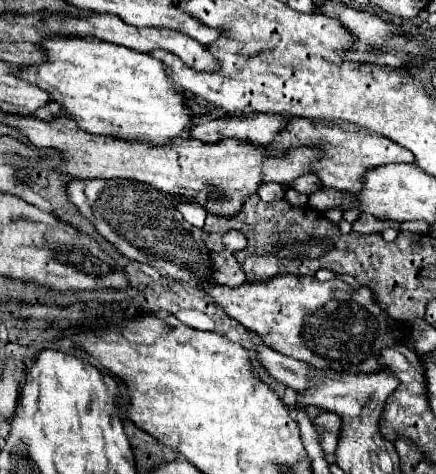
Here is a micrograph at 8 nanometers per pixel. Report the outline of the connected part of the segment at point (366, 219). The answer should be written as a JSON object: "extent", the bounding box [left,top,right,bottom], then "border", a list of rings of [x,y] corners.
{"extent":[353,214,399,234],"border":[[[361,214],[355,222],[353,222],[353,230],[359,234],[373,234],[373,232],[383,232],[385,228],[399,228],[397,222],[373,222],[373,216],[369,214]]]}

